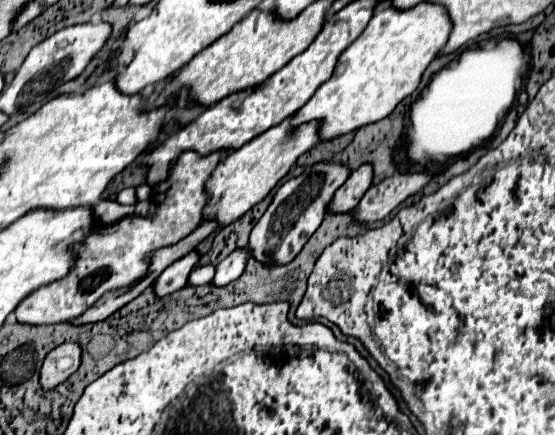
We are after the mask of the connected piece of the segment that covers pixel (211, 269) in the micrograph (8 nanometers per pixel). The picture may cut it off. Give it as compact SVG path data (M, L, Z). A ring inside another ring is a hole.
M205 265L203 267L195 268L186 284L186 286L200 286L210 283L215 275L215 266Z

